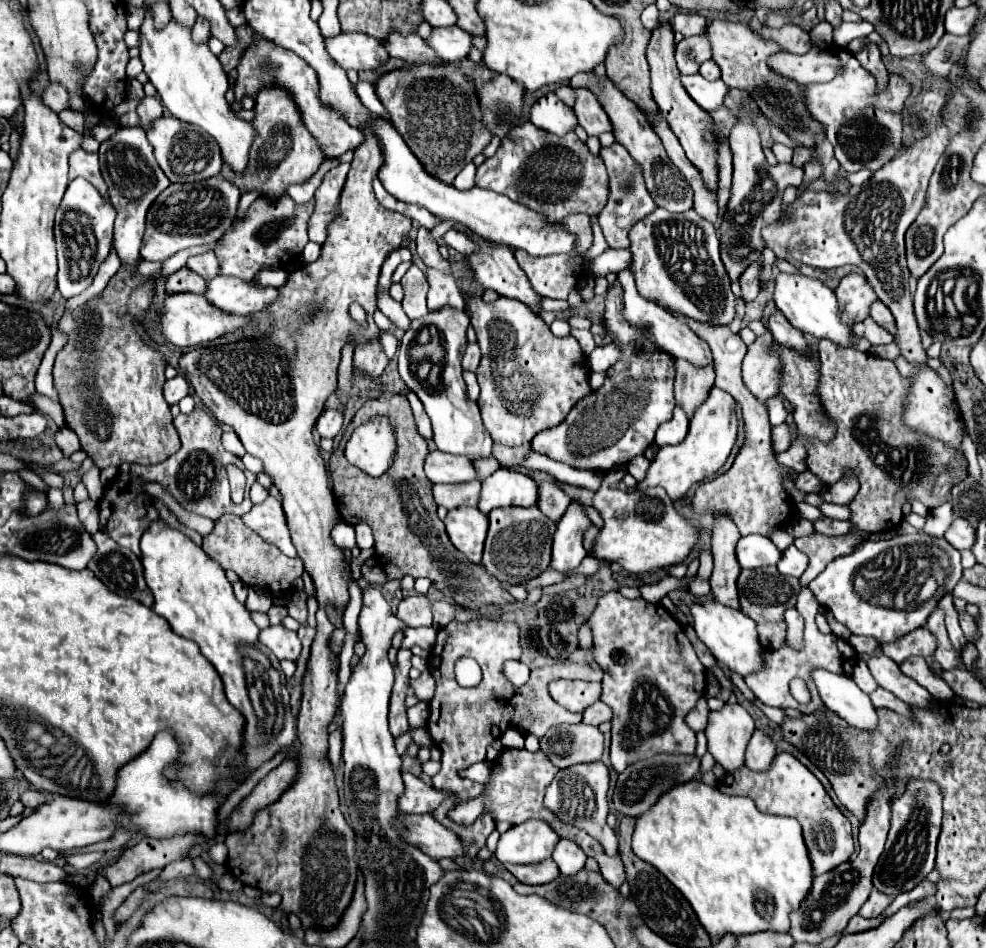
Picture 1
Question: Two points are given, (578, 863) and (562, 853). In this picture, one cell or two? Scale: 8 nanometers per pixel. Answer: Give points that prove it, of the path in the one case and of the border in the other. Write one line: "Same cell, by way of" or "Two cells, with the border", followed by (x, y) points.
Same cell, by way of (569, 859)

